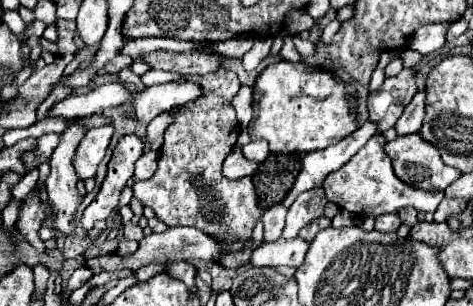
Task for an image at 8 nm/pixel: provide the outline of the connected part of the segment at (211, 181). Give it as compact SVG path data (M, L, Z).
M219 69L217 73L209 73L205 77L183 77L183 79L197 81L205 89L205 97L201 97L201 101L193 101L193 105L185 105L185 109L175 109L175 121L165 131L165 143L161 147L159 169L155 171L151 179L133 183L135 185L133 193L143 205L151 207L157 219L161 219L167 227L179 227L179 225L197 227L205 235L225 243L249 241L255 223L261 219L261 209L257 207L252 179L243 177L243 179L231 181L223 177L221 173L221 165L225 157L231 153L231 149L235 147L239 137L239 121L235 117L231 99L239 91L241 83L233 71L225 71L225 69Z

